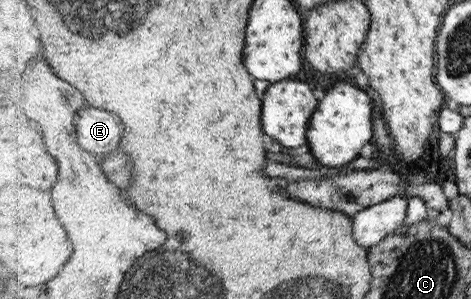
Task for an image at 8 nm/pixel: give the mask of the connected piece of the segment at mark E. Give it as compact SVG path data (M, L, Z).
M88 106L77 113L76 129L83 148L99 157L119 150L126 133L126 126L118 114Z

